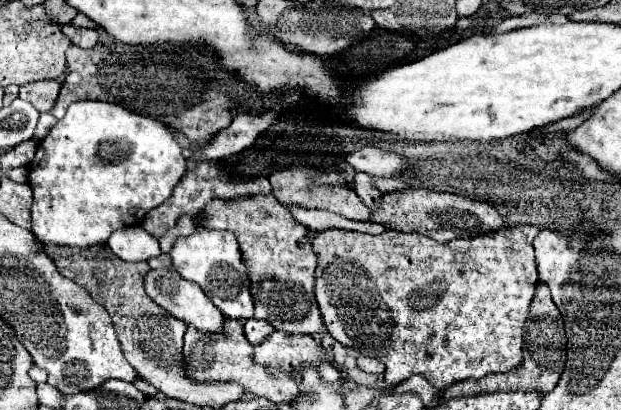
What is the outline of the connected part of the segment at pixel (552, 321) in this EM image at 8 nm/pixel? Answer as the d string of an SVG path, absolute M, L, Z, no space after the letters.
M537 283L537 291L535 297L531 299L527 321L523 325L523 351L525 351L523 361L517 369L509 373L493 373L483 377L483 391L529 391L529 389L539 389L543 393L553 391L565 365L565 343L567 337L563 331L563 319L551 299L549 287L545 283Z

